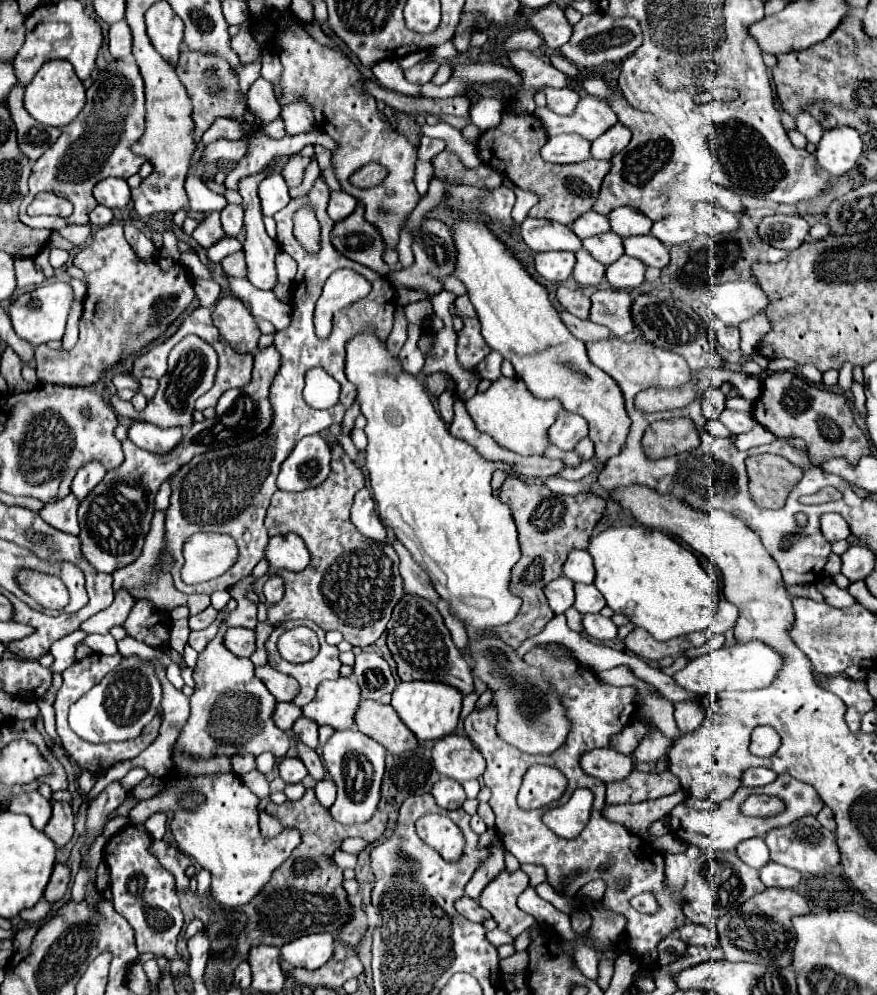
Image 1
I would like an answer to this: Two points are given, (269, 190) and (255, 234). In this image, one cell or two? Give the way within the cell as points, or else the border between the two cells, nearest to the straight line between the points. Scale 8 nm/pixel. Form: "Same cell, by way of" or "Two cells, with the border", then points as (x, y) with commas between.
Two cells, with the border (263, 217), (261, 209), (261, 200), (258, 196), (258, 188), (260, 182), (262, 182), (262, 180), (266, 178), (267, 172)

